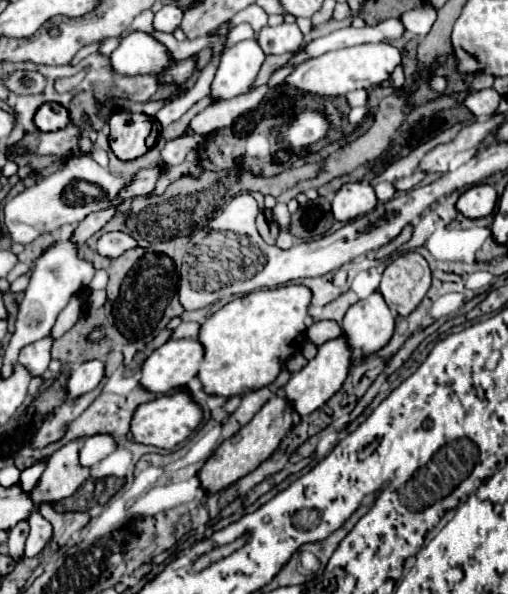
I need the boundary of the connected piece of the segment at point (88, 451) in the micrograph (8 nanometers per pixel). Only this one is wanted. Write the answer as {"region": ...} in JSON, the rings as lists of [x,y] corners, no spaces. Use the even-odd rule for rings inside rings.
{"region":[[[95,433],[95,435],[87,437],[83,447],[79,449],[79,465],[95,467],[107,455],[111,455],[115,449],[117,449],[115,437],[111,437],[109,433]]]}

